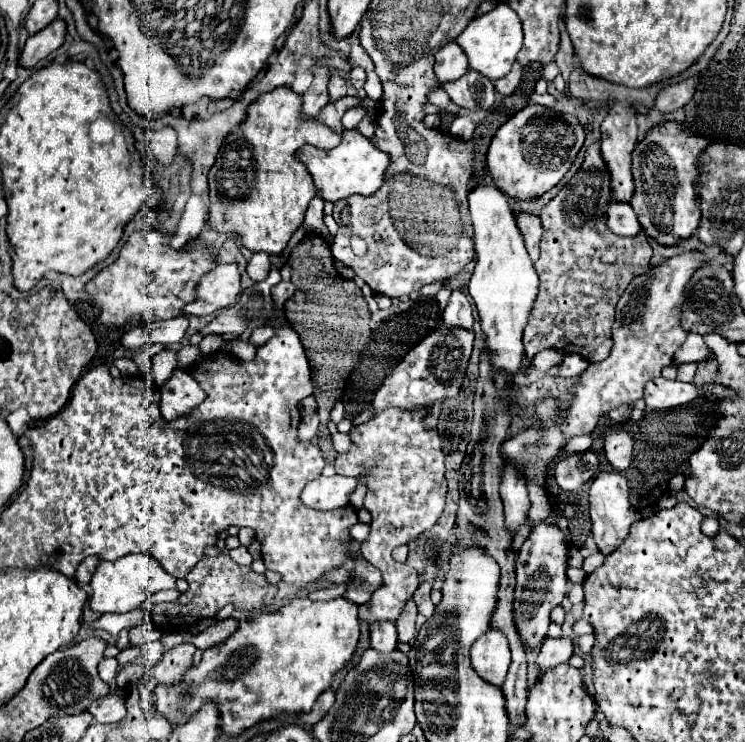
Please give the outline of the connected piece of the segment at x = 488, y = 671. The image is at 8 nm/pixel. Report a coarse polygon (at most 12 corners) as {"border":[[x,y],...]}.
{"border":[[489,629],[471,645],[471,667],[501,687],[511,663],[509,643]]}

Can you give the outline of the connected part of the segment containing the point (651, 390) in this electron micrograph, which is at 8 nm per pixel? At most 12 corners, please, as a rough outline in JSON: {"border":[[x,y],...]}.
{"border":[[663,377],[645,387],[645,405],[653,411],[685,405],[701,387]]}

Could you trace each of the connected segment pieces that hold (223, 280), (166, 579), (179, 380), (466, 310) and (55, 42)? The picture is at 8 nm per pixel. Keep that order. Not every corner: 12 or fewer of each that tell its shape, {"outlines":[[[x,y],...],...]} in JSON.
{"outlines":[[[217,265],[197,283],[183,315],[205,317],[235,305],[241,275]],[[149,555],[99,561],[95,613],[127,613],[175,579]],[[175,369],[161,385],[161,415],[173,421],[205,401],[193,375]],[[455,289],[443,311],[449,327],[473,327],[471,305]],[[55,19],[27,39],[19,65],[35,67],[65,41],[65,21]]]}

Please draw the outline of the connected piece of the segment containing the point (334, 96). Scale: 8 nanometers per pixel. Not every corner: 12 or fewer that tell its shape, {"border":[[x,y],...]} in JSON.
{"border":[[333,71],[327,83],[331,101],[347,95],[345,79]]}

